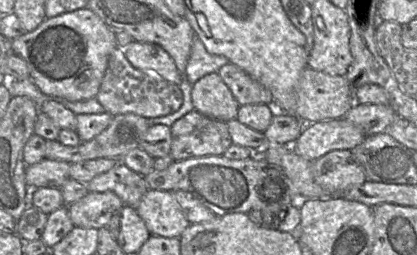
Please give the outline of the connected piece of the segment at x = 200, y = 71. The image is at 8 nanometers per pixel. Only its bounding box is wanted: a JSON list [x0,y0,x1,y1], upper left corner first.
[185,36,229,84]

